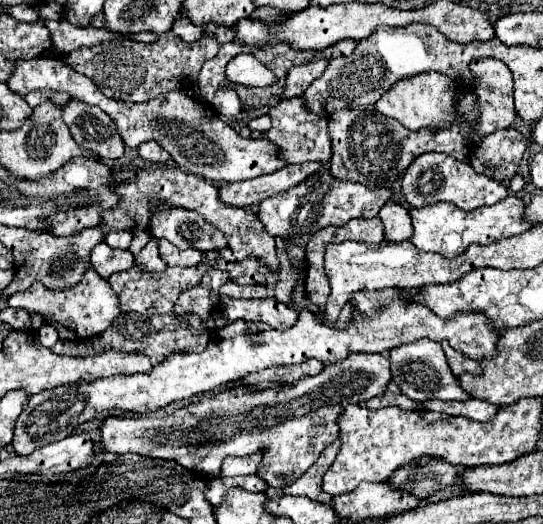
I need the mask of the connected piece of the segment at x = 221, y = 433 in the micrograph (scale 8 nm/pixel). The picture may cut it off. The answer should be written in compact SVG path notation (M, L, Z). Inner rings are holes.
M350 354L340 362L324 364L316 376L304 376L296 384L280 384L266 390L236 386L208 392L200 402L174 410L170 416L108 416L100 422L100 446L104 452L134 452L150 458L176 460L188 470L202 470L208 478L220 478L224 458L262 452L258 476L270 486L288 486L300 478L320 452L340 434L338 418L348 404L384 394L388 388L386 354Z

